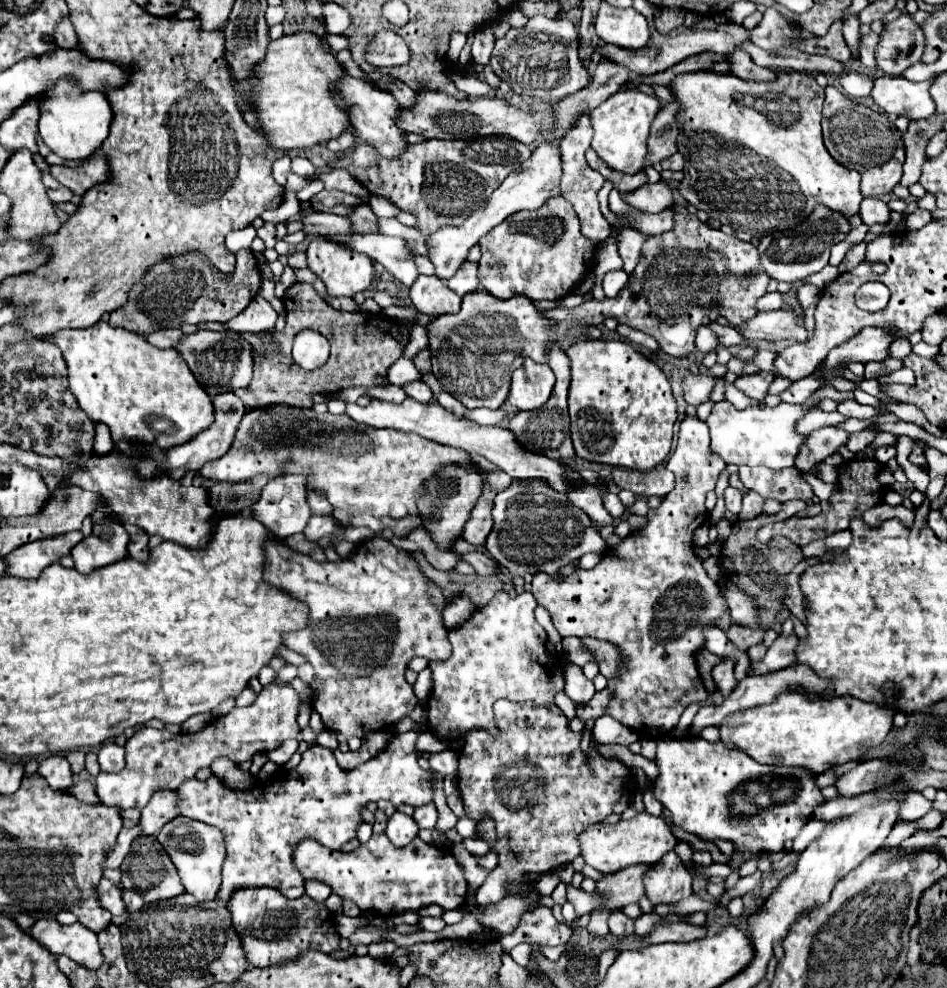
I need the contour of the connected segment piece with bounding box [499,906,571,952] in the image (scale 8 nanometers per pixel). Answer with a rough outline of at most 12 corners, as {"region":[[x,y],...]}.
{"region":[[539,906],[521,918],[513,934],[501,936],[505,952],[521,942],[559,946],[571,928]]}

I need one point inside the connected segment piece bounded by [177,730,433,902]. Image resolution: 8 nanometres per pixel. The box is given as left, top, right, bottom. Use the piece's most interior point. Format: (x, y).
(261, 825)

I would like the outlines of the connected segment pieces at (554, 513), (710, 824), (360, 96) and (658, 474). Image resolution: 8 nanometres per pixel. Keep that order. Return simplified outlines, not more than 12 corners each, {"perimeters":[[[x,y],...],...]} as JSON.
{"perimeters":[[[539,478],[495,496],[487,552],[511,578],[607,548]],[[657,738],[673,822],[781,852],[823,802],[815,784],[703,738]],[[343,74],[333,86],[355,136],[381,156],[405,152],[401,108],[371,82]],[[613,468],[613,482],[637,496],[663,498],[675,474],[649,472]]]}

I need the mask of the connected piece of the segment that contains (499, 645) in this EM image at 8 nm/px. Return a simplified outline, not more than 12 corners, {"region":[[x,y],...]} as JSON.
{"region":[[501,590],[429,662],[439,738],[497,734],[493,702],[553,704],[531,592]]}

